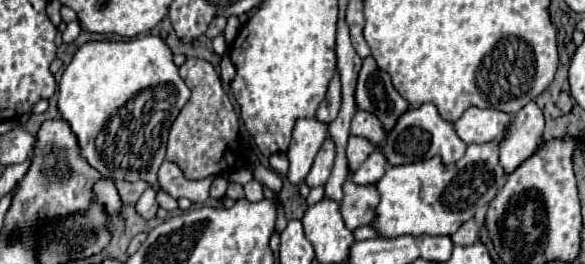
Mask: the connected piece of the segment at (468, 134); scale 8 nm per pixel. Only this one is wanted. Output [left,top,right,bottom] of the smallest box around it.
[452,108,512,144]

